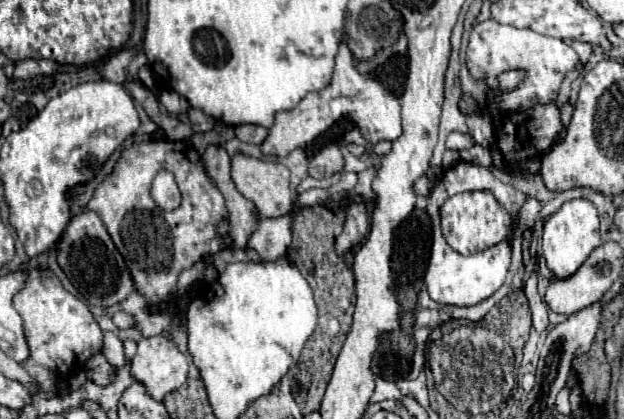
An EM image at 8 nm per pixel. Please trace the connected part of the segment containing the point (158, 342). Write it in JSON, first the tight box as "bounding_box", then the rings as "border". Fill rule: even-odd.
{"bounding_box":[130,335,188,401],"border":[[[156,335],[150,339],[138,341],[138,351],[136,351],[134,359],[130,361],[130,375],[146,387],[146,393],[152,399],[162,401],[166,393],[176,391],[180,385],[184,385],[184,381],[188,377],[188,359],[186,359],[186,355],[182,355],[178,351],[178,347],[170,339]]]}

